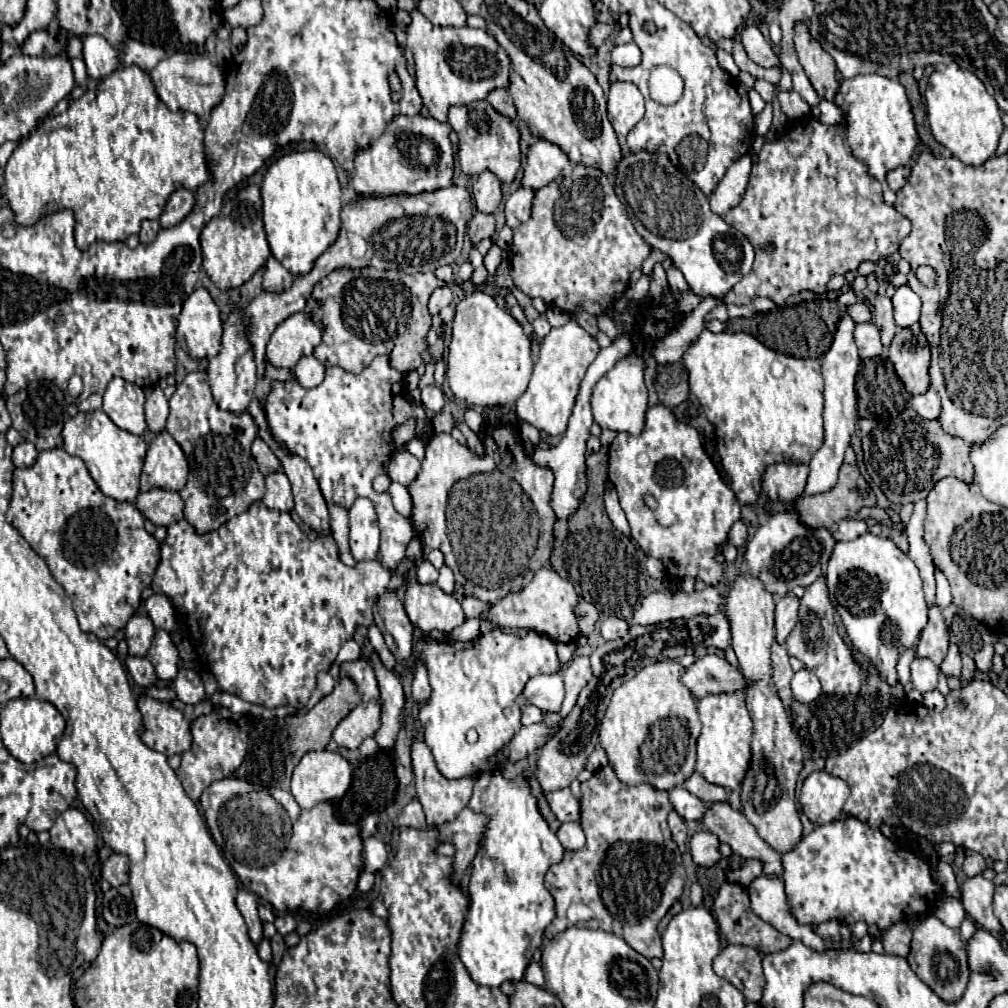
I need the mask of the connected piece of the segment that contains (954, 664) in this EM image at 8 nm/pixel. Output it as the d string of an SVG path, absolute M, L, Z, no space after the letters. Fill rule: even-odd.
M950 644L948 656L946 656L944 662L940 664L940 670L942 670L946 676L960 676L960 672L962 672L962 658L960 658L960 650L958 650L956 644Z

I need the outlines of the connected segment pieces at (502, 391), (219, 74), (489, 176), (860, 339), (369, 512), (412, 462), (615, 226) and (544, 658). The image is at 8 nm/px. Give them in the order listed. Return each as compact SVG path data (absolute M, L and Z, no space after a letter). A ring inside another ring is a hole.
M478 290L456 306L446 366L446 380L464 404L478 408L512 406L532 376L530 340L506 308L500 308L492 296Z
M178 52L172 54L164 60L160 60L160 64L150 72L154 84L156 84L156 92L158 98L172 110L186 110L196 114L198 118L206 118L212 108L220 102L220 98L224 96L226 90L226 78L224 78L224 68L220 64L210 62L206 56L192 56L186 52Z
M484 170L474 178L474 186L472 186L472 196L476 202L476 208L484 214L492 214L500 200L502 200L502 190L500 190L502 182L490 172Z
M868 322L868 324L856 324L854 330L854 340L856 346L860 350L860 358L876 358L884 352L884 346L880 342L880 332L876 328L876 324Z
M356 498L350 512L350 552L356 562L374 560L378 554L380 528L368 498Z
M408 450L392 454L390 466L388 466L388 476L394 482L400 482L400 484L408 486L410 482L416 480L418 472L420 472L420 462Z
M578 164L570 178L550 182L536 190L530 220L514 228L514 240L510 244L510 276L514 284L530 298L542 298L548 306L558 306L564 312L586 310L594 316L602 316L612 308L614 298L622 296L628 288L628 278L636 268L642 268L652 248L636 234L626 206L618 200L612 180L590 166Z
M500 628L474 642L436 642L420 638L414 646L414 662L426 660L432 696L420 710L424 742L432 750L438 770L450 778L476 776L488 770L488 758L508 744L520 730L520 708L516 698L522 694L530 676L560 670L556 642L544 634L508 634ZM466 730L478 730L478 742L466 742Z

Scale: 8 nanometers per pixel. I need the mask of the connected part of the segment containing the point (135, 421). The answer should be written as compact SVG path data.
M114 378L104 392L102 410L118 428L126 432L140 436L146 430L144 390L132 382Z

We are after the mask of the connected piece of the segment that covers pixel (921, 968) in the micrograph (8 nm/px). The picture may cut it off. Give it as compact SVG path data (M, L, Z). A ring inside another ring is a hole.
M936 916L924 918L912 938L910 954L908 954L908 964L916 972L916 976L932 988L934 994L938 994L946 1002L958 1002L966 990L968 984L968 952L966 952L966 942L962 942L960 932L954 928L948 928L942 924Z

